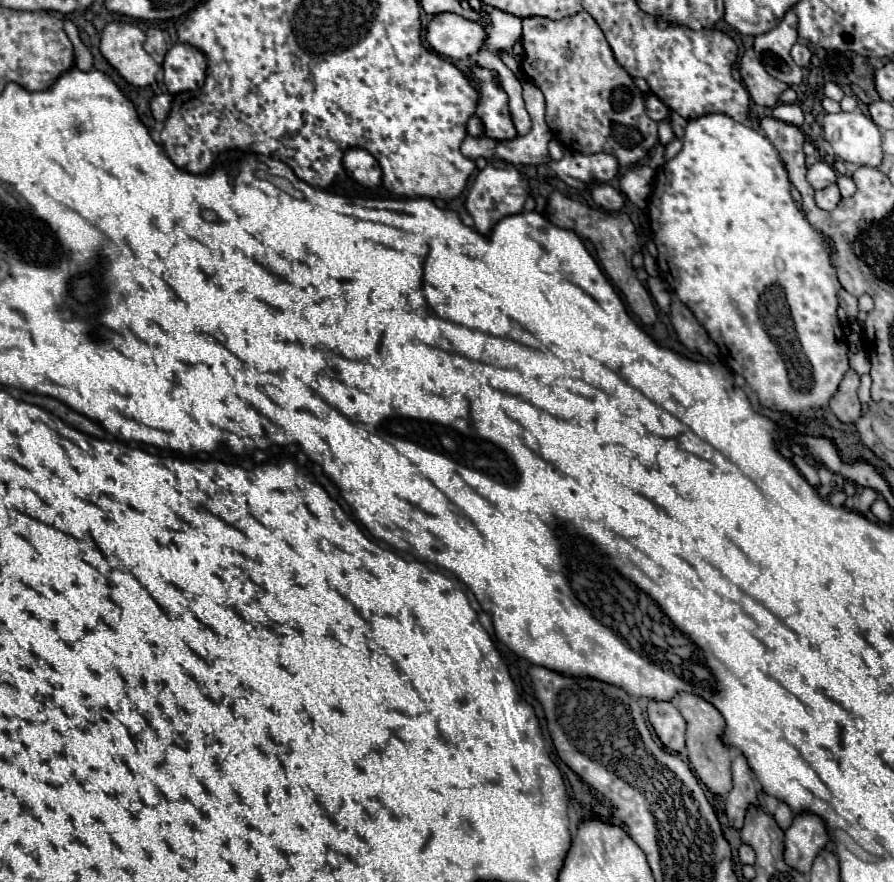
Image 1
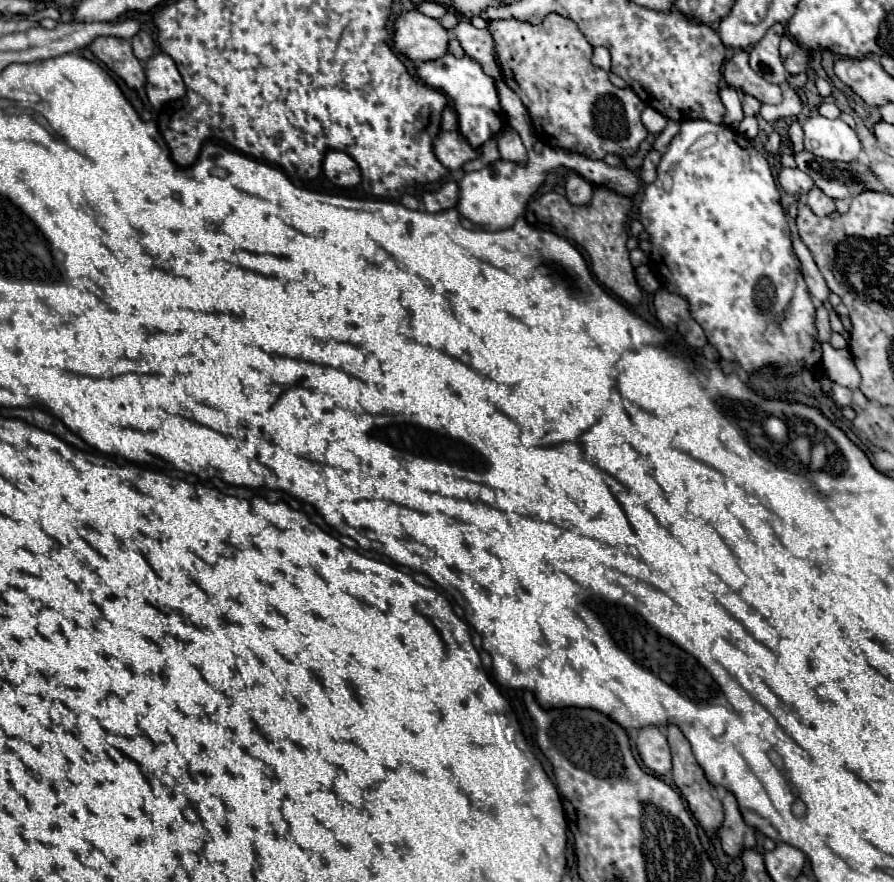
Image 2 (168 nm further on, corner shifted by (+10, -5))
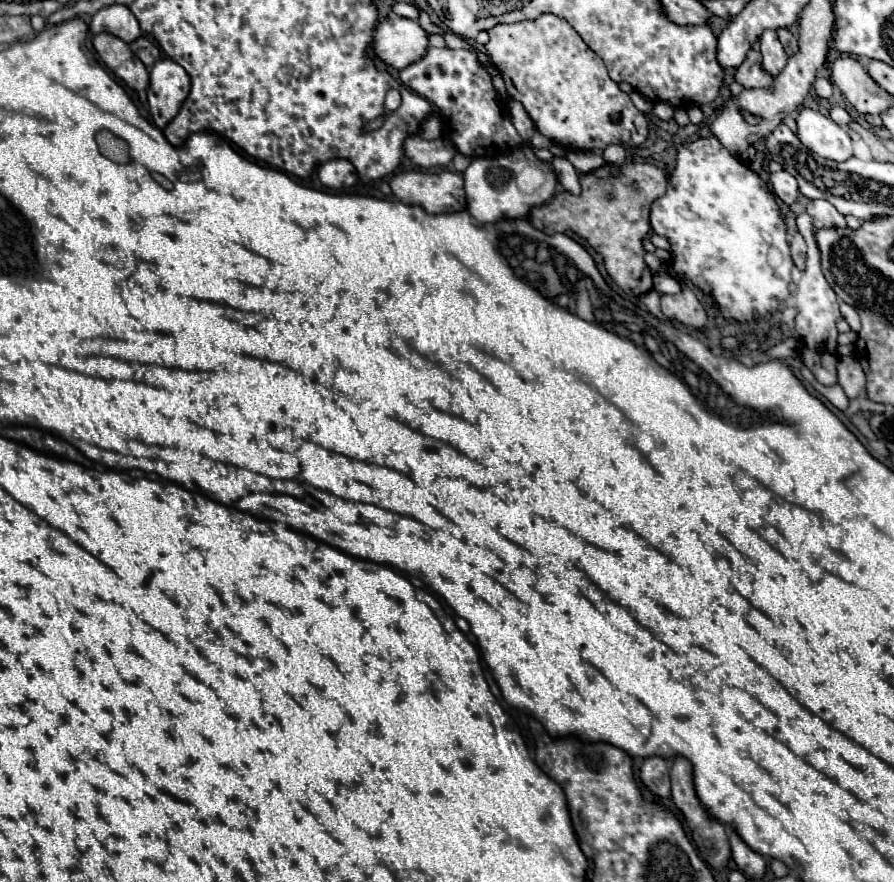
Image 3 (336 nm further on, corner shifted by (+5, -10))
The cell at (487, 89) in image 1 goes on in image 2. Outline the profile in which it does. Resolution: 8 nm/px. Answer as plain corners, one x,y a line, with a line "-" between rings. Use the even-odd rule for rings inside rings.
446,53
440,59
420,63
416,67
416,75
428,87
438,89
440,93
444,93
452,101
454,111
458,115
458,131
474,149
504,131
506,121
504,121
504,113
502,113
502,107
498,101
494,79
484,73
482,65
476,59
472,59
468,55
458,59
452,53

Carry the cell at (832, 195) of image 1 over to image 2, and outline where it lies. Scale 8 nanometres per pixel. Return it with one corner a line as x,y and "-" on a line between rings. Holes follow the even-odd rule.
812,189
808,195
806,195
806,205
818,215
818,217
826,217
826,215
832,215
836,211
836,205
830,197
826,197
820,189

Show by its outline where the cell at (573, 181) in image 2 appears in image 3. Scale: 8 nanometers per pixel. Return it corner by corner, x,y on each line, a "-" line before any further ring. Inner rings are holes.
559,156
559,158
553,158
553,168
557,170
557,178
559,178
561,186
567,192
579,196
581,194
581,182
579,182
579,174
577,174
575,166
569,160
565,160
565,158

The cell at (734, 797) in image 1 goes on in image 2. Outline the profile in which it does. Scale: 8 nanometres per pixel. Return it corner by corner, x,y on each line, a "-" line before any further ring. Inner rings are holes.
732,793
724,795
724,825
720,827
718,835
722,841
722,849
730,855
730,857
740,857
740,853
744,849
752,849
756,847
756,837
754,837
754,829
748,827
740,815
736,797

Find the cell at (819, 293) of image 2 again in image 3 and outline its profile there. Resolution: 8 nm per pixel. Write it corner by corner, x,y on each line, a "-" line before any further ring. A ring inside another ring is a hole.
795,234
791,240
791,254
793,254
793,262
799,270
805,270
805,258
807,258
807,244
803,240
801,234

